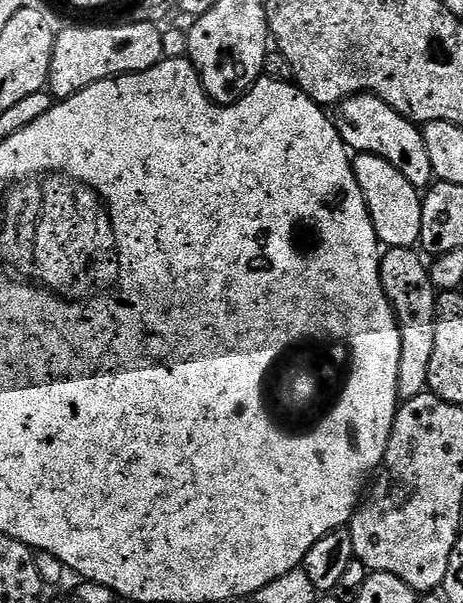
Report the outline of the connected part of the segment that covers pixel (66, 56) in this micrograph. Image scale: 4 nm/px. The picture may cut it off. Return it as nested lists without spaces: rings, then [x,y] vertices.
[[[125,21],[125,26],[68,26],[59,31],[54,44],[54,56],[48,73],[47,89],[53,99],[63,100],[82,92],[90,84],[107,78],[117,78],[119,74],[137,74],[149,70],[164,58],[162,30],[155,22]]]

